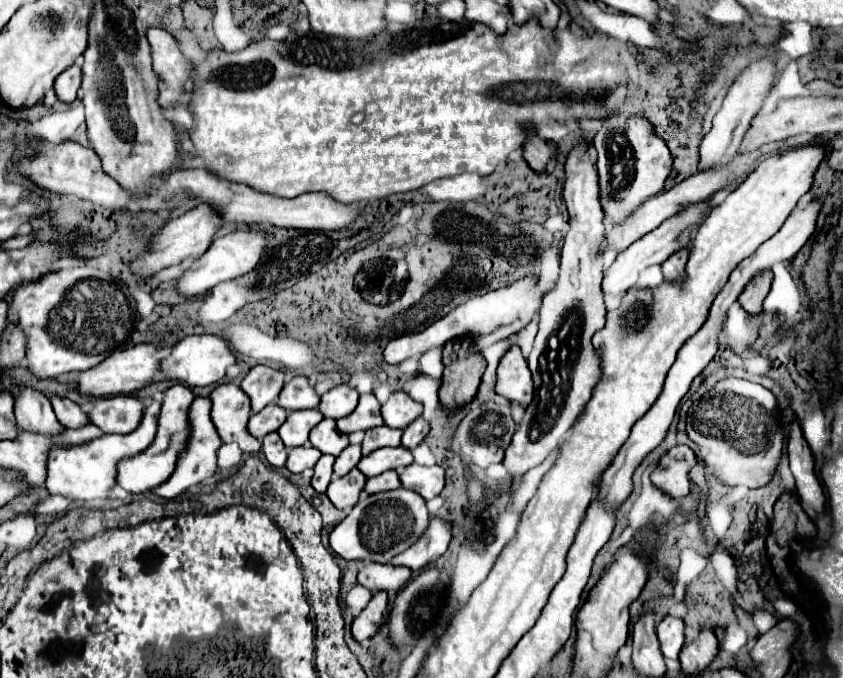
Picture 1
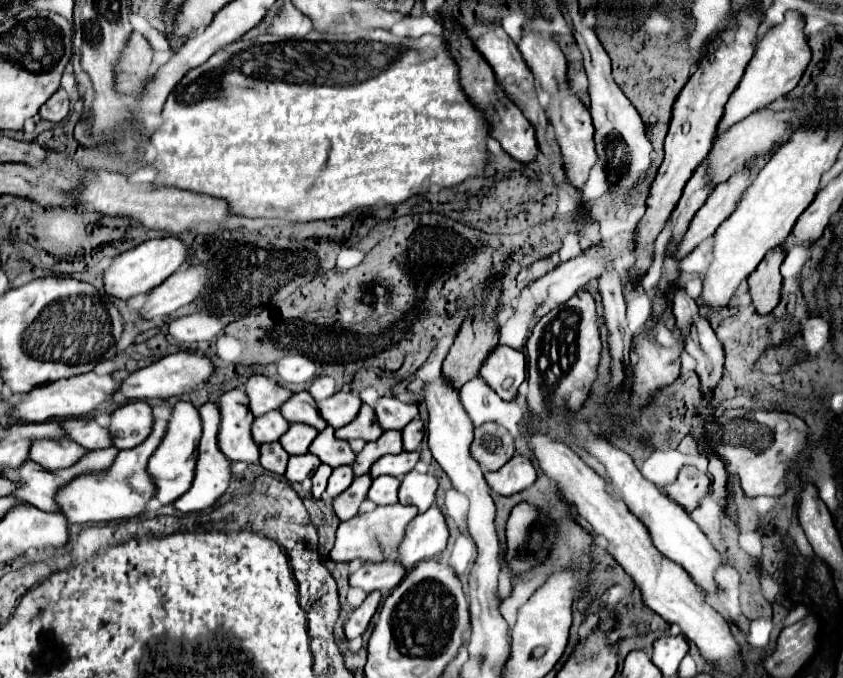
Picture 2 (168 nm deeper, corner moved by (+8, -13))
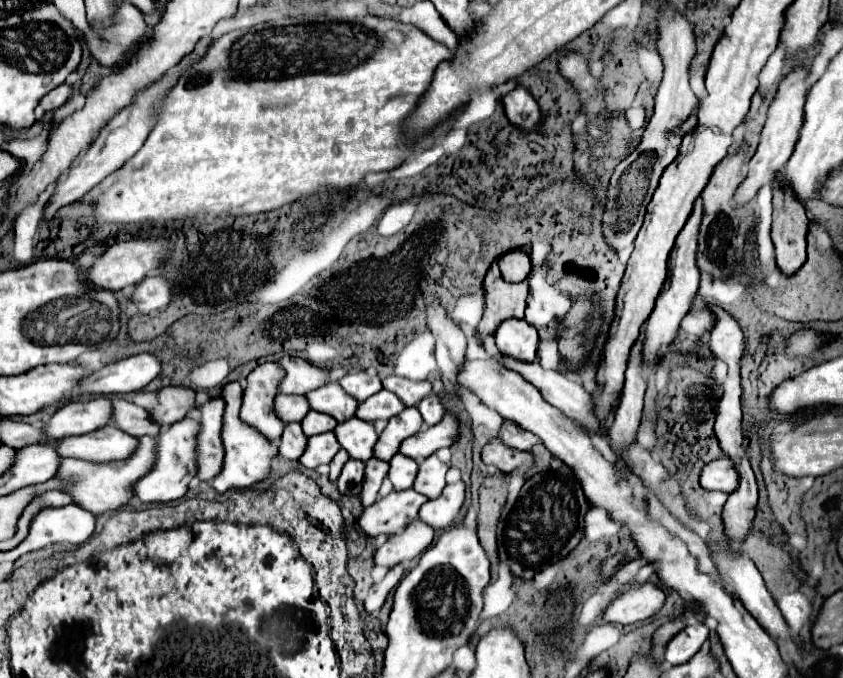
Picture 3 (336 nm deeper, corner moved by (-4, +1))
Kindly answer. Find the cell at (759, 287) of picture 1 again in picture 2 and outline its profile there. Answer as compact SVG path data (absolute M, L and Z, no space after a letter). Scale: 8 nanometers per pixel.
M781 246L773 248L773 250L765 256L765 260L757 266L757 270L747 278L747 282L749 282L749 292L751 292L751 298L753 298L753 306L755 306L755 310L757 310L759 314L769 314L769 312L779 304L779 300L781 300L781 282L783 282L783 278L781 278L779 266L783 264L783 258L785 258L785 250L783 250Z

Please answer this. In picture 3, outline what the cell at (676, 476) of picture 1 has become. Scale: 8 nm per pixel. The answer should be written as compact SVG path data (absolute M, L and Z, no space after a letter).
M723 456L705 464L699 476L699 484L705 490L721 490L727 494L733 492L737 488L737 472L733 462L727 456Z

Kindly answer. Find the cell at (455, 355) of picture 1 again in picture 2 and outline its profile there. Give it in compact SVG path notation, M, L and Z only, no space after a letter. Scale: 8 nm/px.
M487 286L485 290L485 302L481 304L479 310L475 310L475 314L471 318L467 318L459 332L457 332L457 338L443 362L443 374L447 378L453 380L453 386L459 390L467 380L475 378L479 374L479 368L481 364L485 362L485 358L489 356L489 352L497 346L499 342L499 326L497 326L497 312L499 312L499 294L501 294L501 288L497 286Z

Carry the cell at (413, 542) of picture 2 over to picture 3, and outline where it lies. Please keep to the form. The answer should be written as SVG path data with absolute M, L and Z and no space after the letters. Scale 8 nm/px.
M461 480L455 484L447 484L437 500L427 500L421 506L419 518L433 530L447 530L459 516L463 500L465 500L465 484Z

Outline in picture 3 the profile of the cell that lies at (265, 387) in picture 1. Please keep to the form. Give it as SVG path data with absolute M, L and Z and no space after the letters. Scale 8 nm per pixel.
M283 356L279 366L285 370L285 376L279 384L281 394L307 394L329 382L327 370L311 366L309 362L295 356Z

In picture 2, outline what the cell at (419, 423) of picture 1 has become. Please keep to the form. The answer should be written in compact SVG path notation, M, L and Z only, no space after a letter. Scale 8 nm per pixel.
M415 418L415 420L411 420L405 428L403 428L403 450L409 450L409 452L413 452L413 450L417 450L419 448L419 444L421 444L421 440L423 440L423 422L419 420L419 418Z

